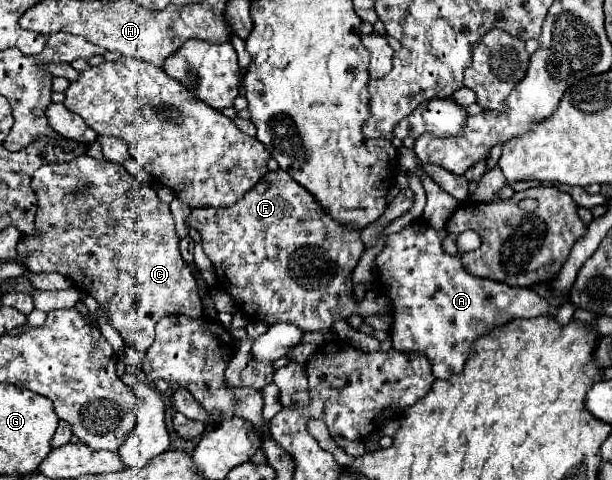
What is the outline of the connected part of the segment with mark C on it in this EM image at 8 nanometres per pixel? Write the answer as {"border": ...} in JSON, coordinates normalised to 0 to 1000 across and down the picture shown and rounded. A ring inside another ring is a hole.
{"border":[[[131,323],[111,340],[69,344],[52,369],[52,394],[62,410],[62,440],[56,456],[56,481],[36,490],[29,502],[29,531],[49,565],[92,565],[114,577],[124,598],[154,615],[163,635],[180,652],[180,673],[196,690],[206,719],[239,735],[252,710],[252,677],[268,656],[304,656],[327,665],[330,627],[314,560],[304,552],[291,523],[294,494],[284,473],[284,452],[275,423],[265,423],[255,398],[242,381],[229,381],[219,369],[206,373],[206,352],[173,331],[154,331]],[[124,385],[144,385],[144,402],[124,402]]]}

